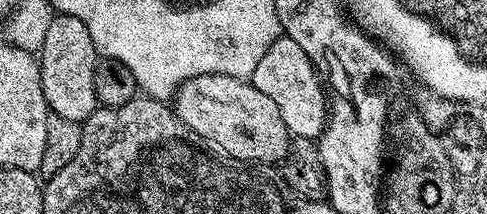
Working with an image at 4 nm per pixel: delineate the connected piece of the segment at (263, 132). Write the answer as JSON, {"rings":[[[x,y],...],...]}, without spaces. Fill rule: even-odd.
{"rings":[[[200,74],[181,84],[172,97],[172,107],[180,122],[184,122],[184,126],[189,128],[199,141],[207,145],[215,144],[219,148],[217,151],[231,161],[245,162],[250,166],[274,163],[277,165],[290,154],[292,137],[284,126],[284,118],[280,118],[280,110],[276,110],[276,102],[272,102],[268,94],[260,94],[260,90],[256,90],[256,86],[249,79],[238,80],[235,76],[224,74]]]}

